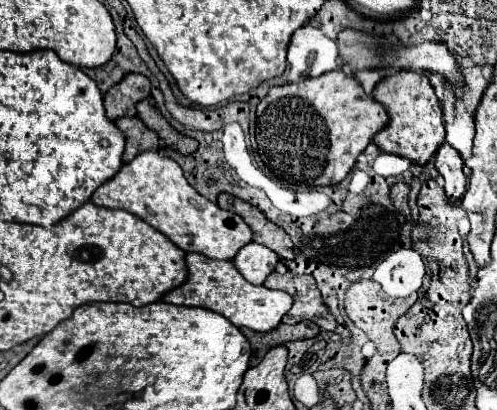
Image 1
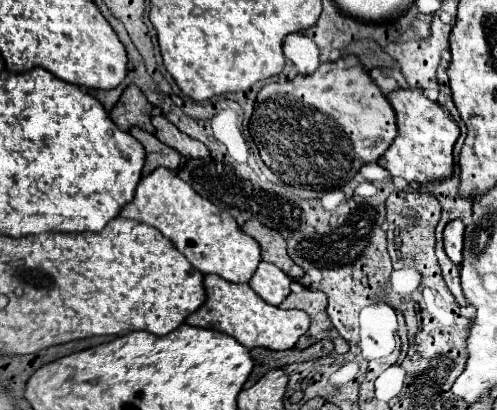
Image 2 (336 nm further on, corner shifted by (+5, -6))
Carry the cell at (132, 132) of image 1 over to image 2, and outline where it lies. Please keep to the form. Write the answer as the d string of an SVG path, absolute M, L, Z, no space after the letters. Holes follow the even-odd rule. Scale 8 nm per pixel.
M130 128L130 134L136 140L140 140L140 144L144 144L144 150L146 150L146 162L144 162L142 176L148 176L158 166L164 166L170 170L178 170L182 166L184 158L176 150L172 150L166 144L162 144L160 140L156 140L156 136L148 134L142 128Z

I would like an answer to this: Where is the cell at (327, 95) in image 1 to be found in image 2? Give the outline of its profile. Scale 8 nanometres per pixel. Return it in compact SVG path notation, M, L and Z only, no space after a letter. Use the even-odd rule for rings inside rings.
M342 56L336 62L320 64L314 74L298 74L294 80L266 84L258 92L248 128L260 158L284 184L326 192L348 184L364 164L376 162L388 150L396 138L396 116L386 96L360 66L358 58Z

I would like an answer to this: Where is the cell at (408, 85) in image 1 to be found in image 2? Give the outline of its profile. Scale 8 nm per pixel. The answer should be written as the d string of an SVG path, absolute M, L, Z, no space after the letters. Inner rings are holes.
M398 88L386 94L386 98L396 112L398 136L380 156L378 164L384 166L394 178L402 178L406 182L448 178L454 168L452 150L460 136L458 124L440 108L440 104L430 102L420 88Z

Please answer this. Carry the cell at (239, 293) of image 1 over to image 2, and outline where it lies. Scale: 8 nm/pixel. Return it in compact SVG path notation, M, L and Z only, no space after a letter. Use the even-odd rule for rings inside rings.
M216 274L204 276L206 302L186 318L186 324L210 328L236 338L246 348L264 346L270 350L288 350L308 330L310 318L300 310L282 310L266 304L248 284L232 284Z

